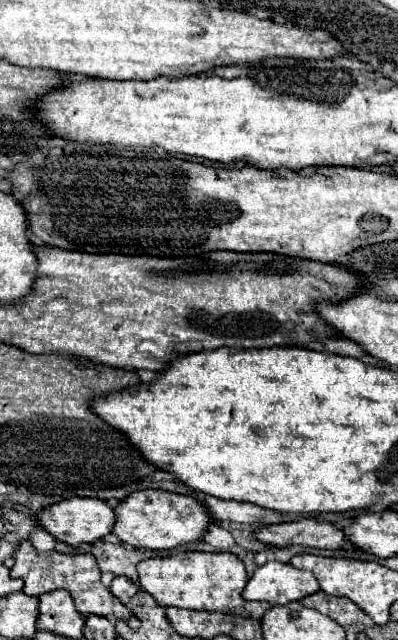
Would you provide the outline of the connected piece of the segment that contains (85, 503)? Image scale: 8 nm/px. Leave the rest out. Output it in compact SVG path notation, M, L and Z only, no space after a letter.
M69 498L59 504L53 504L49 508L43 508L43 512L39 514L39 522L57 540L61 540L69 546L79 546L81 542L93 544L93 542L101 540L103 536L111 534L113 526L115 526L115 512L105 500L99 500L99 498Z

